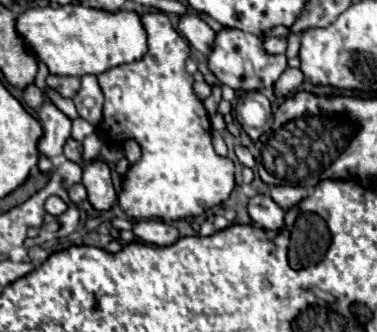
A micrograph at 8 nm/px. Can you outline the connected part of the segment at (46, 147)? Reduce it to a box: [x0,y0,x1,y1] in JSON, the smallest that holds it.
[38,100,72,158]

